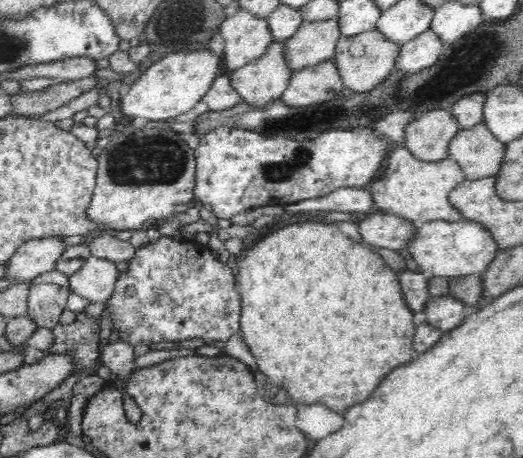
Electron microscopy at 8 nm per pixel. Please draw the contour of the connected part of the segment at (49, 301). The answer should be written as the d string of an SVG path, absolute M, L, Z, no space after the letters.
M54 283L32 284L27 297L27 316L37 327L52 329L60 324L71 289Z

